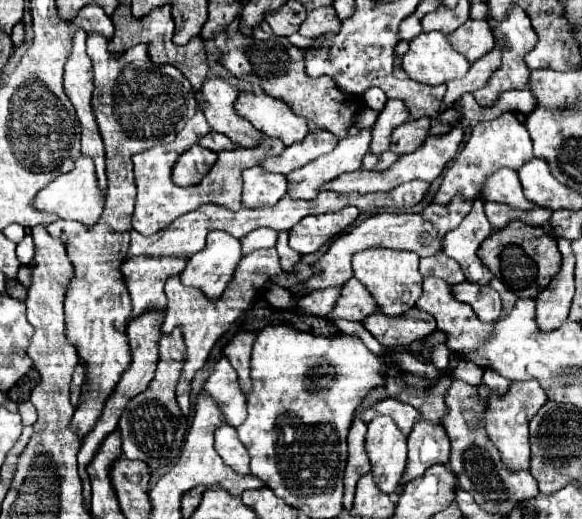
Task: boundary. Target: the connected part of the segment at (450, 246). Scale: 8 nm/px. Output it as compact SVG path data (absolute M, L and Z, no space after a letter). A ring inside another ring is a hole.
M477 198L471 212L463 218L463 222L455 230L451 230L445 236L443 242L443 252L461 266L467 282L489 284L489 280L493 278L493 274L485 268L477 256L481 242L489 236L491 224L483 214L483 200Z

